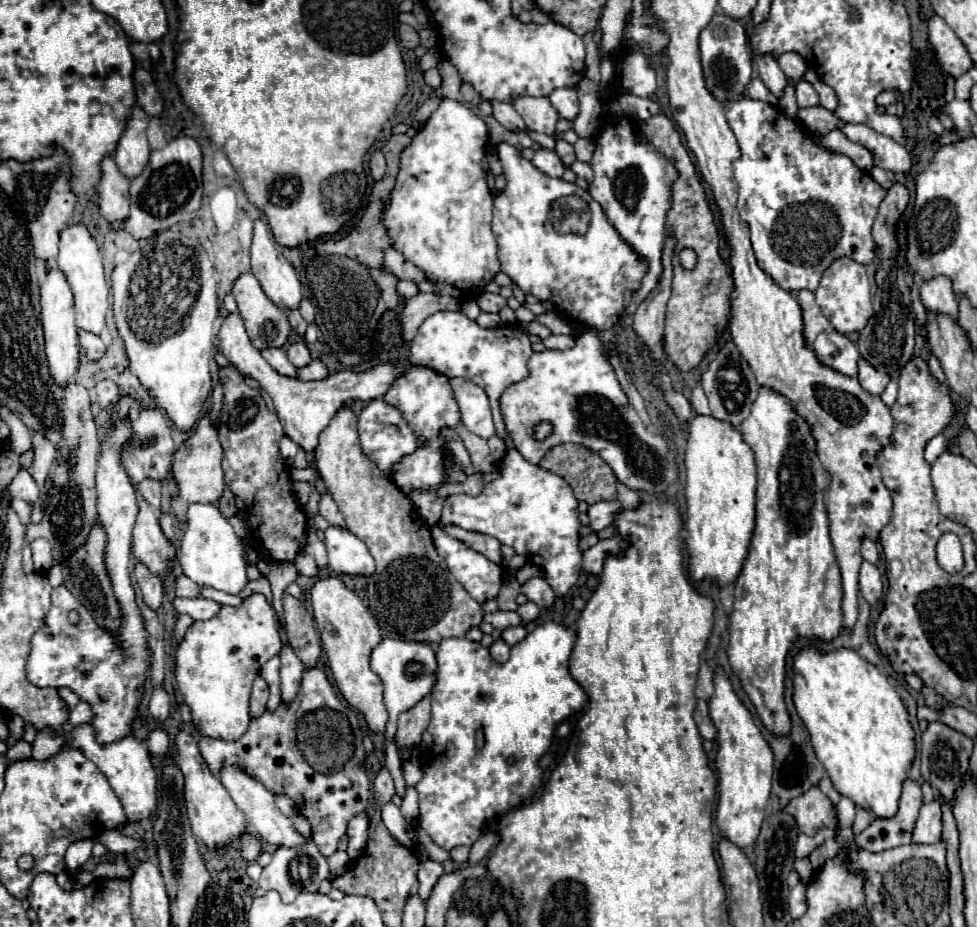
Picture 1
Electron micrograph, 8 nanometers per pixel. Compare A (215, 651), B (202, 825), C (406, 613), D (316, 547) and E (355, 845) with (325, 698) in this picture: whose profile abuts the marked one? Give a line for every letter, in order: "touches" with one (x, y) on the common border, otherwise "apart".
A: touches (225, 739)
B: touches (204, 759)
C: apart
D: apart
E: touches (351, 819)

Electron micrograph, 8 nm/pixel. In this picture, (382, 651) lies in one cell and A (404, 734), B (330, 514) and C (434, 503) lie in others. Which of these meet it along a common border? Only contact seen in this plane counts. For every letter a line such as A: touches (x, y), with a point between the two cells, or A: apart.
A: touches (405, 711)
B: apart
C: apart

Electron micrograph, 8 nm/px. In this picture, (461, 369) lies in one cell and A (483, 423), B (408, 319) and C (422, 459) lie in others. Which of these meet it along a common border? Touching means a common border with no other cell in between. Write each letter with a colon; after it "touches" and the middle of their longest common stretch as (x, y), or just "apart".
A: touches (486, 395)
B: touches (430, 315)
C: touches (431, 368)

